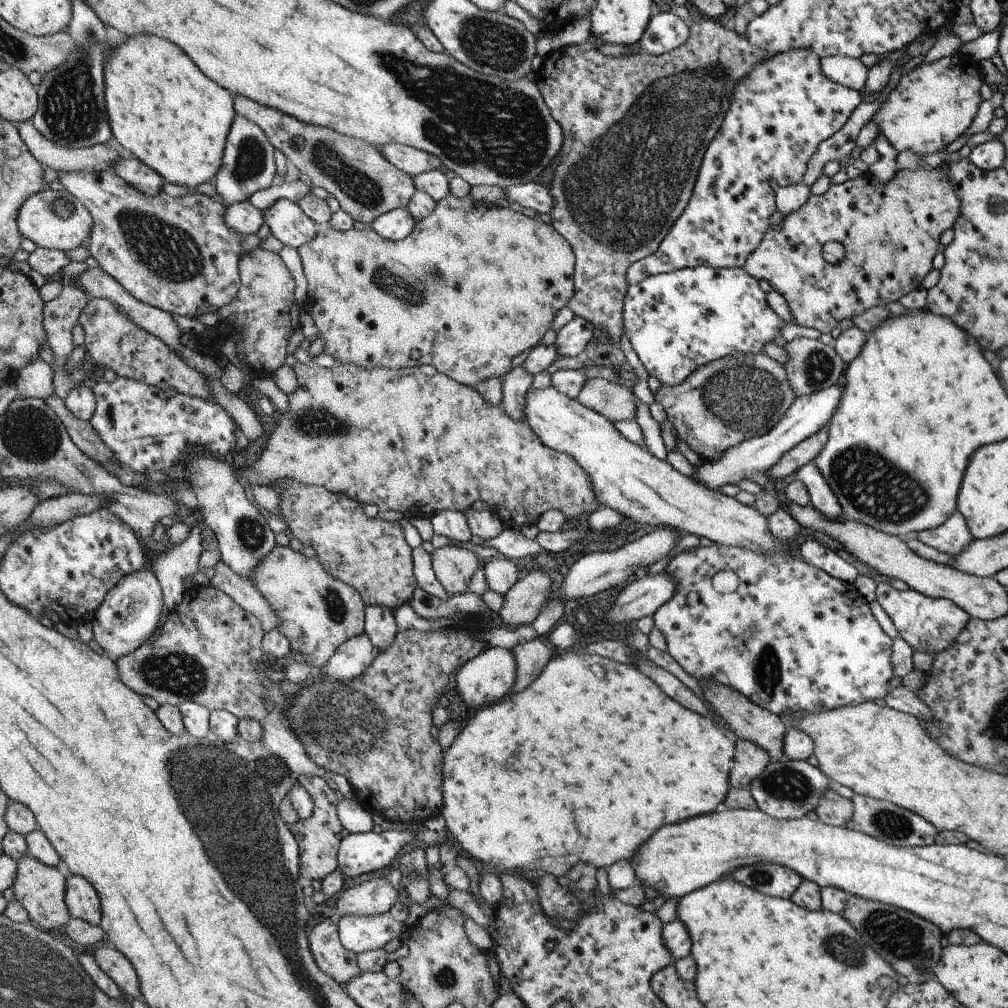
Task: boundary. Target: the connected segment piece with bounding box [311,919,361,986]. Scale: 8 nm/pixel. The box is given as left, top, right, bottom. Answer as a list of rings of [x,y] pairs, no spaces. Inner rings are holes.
[[[330,919],[312,928],[312,950],[316,952],[316,962],[320,962],[324,974],[340,985],[348,984],[361,974],[356,964],[355,952],[348,951],[339,939],[339,926]]]

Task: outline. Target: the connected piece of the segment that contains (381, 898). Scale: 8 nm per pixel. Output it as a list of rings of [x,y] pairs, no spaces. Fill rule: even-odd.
[[[372,878],[337,895],[334,908],[338,913],[352,916],[377,916],[389,913],[399,900],[405,900],[402,889],[396,890],[387,878]]]

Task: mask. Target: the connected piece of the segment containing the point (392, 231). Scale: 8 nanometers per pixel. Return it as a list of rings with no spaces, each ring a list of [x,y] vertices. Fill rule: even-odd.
[[[399,208],[376,218],[370,228],[382,238],[390,241],[400,241],[407,238],[415,229],[416,220],[407,209]]]

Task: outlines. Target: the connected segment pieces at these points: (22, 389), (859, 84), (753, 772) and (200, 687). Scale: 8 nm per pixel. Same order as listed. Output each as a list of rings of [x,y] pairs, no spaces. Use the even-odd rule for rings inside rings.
[[[39,357],[34,362],[26,364],[24,368],[20,368],[15,384],[19,397],[44,399],[54,395],[52,380],[52,367]]]
[[[832,56],[820,59],[820,67],[824,75],[832,82],[861,92],[865,88],[868,69],[860,59],[850,56]]]
[[[738,739],[735,743],[735,766],[732,766],[730,786],[746,788],[754,778],[764,773],[771,756],[762,747],[748,740]]]
[[[190,587],[185,590],[182,604],[166,616],[153,638],[143,646],[116,659],[124,682],[132,690],[153,698],[160,706],[194,702],[208,711],[226,710],[236,718],[258,722],[266,719],[258,664],[262,652],[263,626],[256,615],[243,610],[230,595],[215,587]]]

